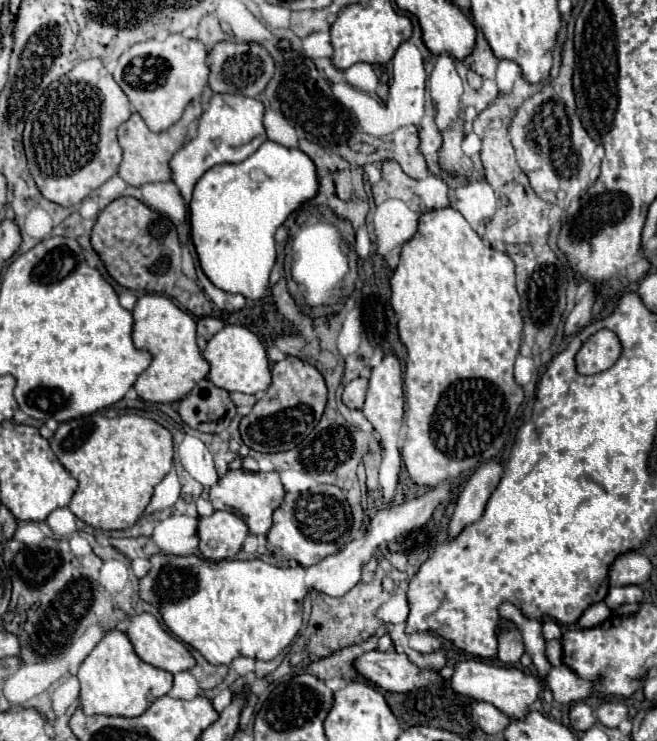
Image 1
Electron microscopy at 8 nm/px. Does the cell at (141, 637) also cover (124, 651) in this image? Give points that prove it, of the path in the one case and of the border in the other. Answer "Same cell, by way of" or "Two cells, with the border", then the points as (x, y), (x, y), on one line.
Two cells, with the border (125, 631), (134, 645), (136, 654), (144, 662), (152, 664), (156, 668), (167, 670), (173, 675)

